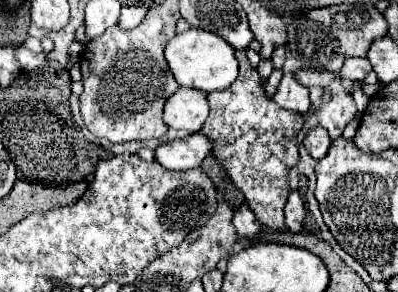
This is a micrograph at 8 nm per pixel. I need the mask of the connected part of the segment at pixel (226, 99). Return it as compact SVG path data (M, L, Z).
M245 49L235 51L235 57L239 61L239 77L227 91L207 95L211 111L201 133L211 141L211 153L225 169L231 183L245 195L245 203L253 209L261 225L271 231L285 231L283 207L291 193L289 171L301 159L297 133L317 109L311 105L307 113L293 113L275 105L275 101L265 95L267 81L263 81L257 69L251 67Z

